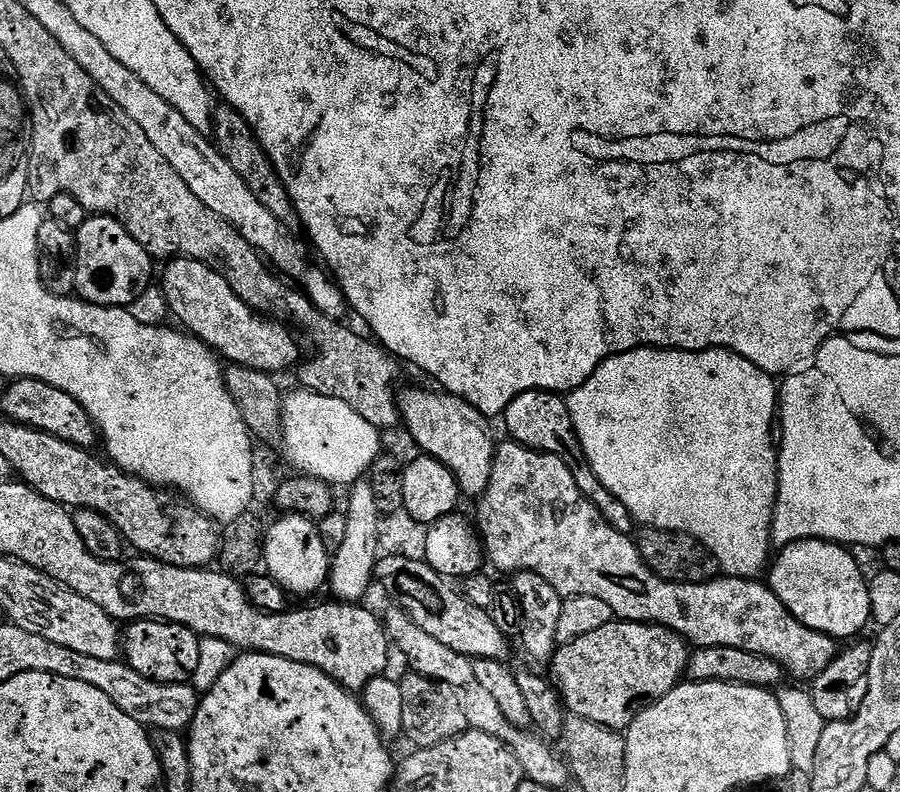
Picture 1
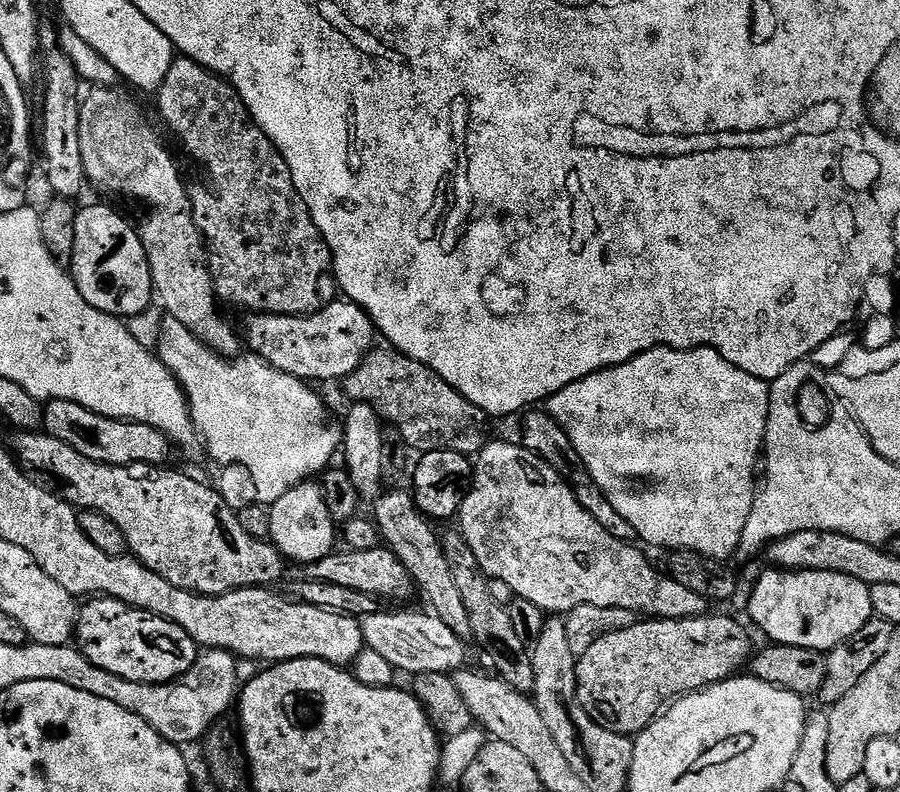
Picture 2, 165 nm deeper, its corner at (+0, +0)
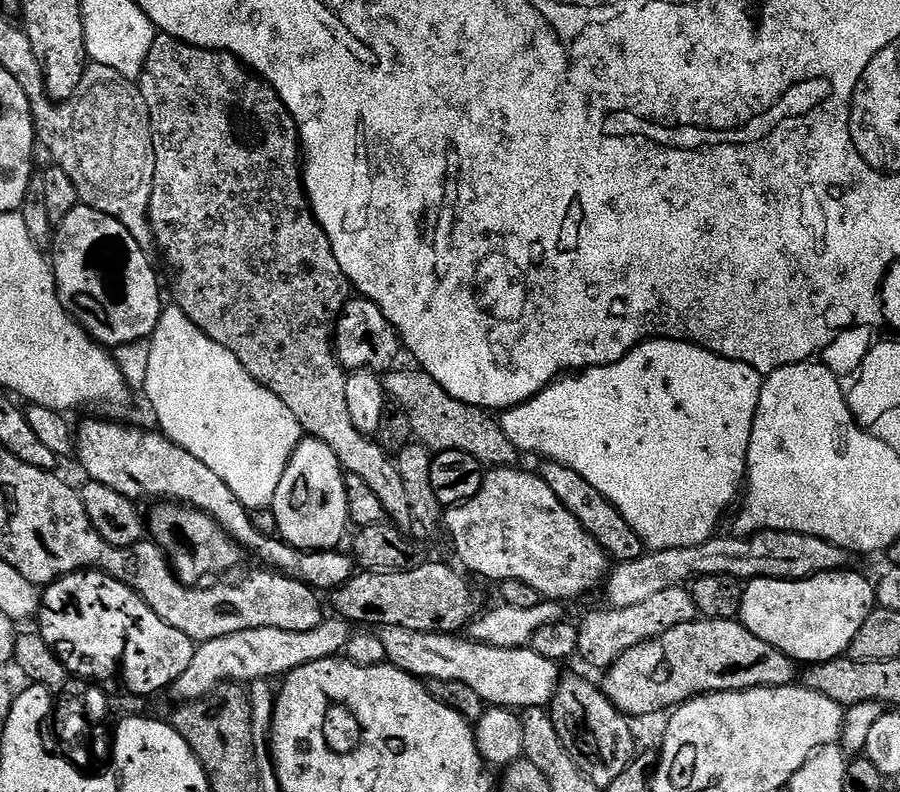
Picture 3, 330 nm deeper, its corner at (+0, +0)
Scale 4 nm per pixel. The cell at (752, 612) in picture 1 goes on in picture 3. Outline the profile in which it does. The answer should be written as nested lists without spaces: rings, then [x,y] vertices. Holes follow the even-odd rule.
[[[520,466],[491,469],[484,477],[482,490],[478,490],[478,494],[466,503],[449,507],[442,524],[446,532],[448,528],[448,536],[452,539],[452,548],[456,551],[457,558],[465,564],[463,567],[473,577],[485,576],[494,582],[524,582],[548,602],[576,600],[579,596],[594,591],[599,584],[601,587],[610,571],[608,553],[602,550],[602,546],[598,546],[582,522],[578,522],[578,518],[574,518],[574,514],[562,506],[558,494],[546,486],[539,474],[535,471],[523,472]]]

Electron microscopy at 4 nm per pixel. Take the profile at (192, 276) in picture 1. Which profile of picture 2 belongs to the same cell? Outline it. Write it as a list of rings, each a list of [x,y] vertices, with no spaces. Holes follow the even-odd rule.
[[[339,298],[333,304],[325,303],[315,312],[306,316],[279,316],[273,312],[254,312],[245,315],[244,328],[242,327],[242,340],[249,353],[255,354],[265,360],[271,368],[297,376],[305,382],[312,380],[343,381],[367,358],[373,351],[378,340],[376,325],[373,324],[368,313],[363,308],[353,304],[347,298]]]

